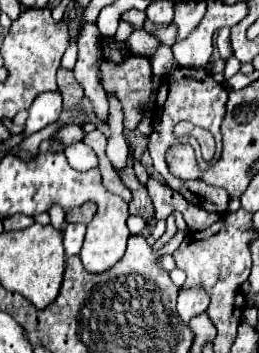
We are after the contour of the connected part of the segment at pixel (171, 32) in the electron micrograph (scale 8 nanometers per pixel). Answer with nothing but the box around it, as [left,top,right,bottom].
[152,23,178,45]

